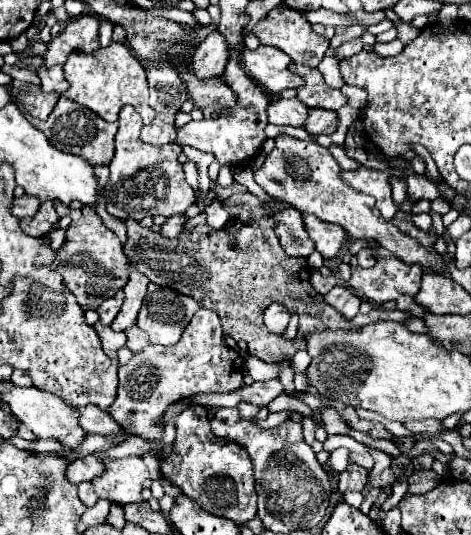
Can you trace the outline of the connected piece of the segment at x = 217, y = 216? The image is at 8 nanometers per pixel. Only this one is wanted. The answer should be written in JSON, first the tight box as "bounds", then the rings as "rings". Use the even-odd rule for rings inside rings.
{"bounds":[205,198,231,230],"rings":[[[217,198],[209,206],[205,206],[205,214],[207,214],[207,224],[217,230],[221,230],[231,220],[229,212],[221,206],[221,202]]]}

